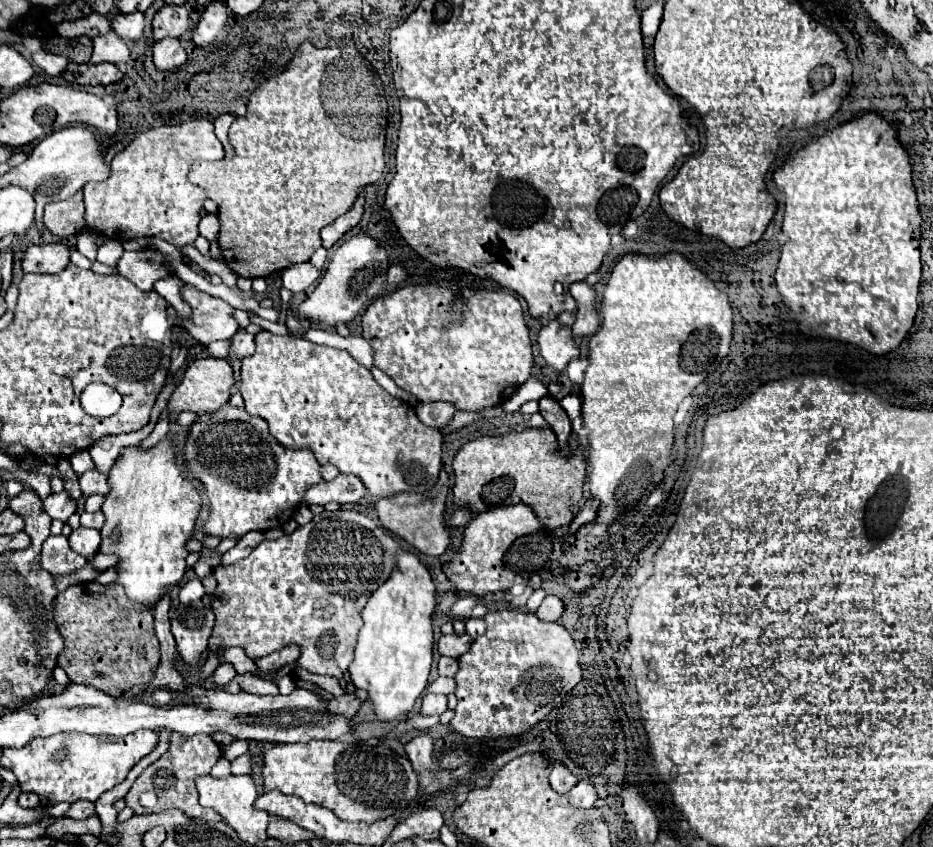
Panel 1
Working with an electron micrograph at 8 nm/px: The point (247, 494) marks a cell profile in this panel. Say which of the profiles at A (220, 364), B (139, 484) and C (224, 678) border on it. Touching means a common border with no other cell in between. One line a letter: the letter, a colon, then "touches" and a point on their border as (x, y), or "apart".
A: touches (214, 410)
B: touches (190, 477)
C: apart

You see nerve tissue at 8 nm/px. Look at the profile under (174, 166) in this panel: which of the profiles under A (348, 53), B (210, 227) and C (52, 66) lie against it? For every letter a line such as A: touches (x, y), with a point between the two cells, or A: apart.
A: touches (195, 183)
B: touches (198, 223)
C: apart

